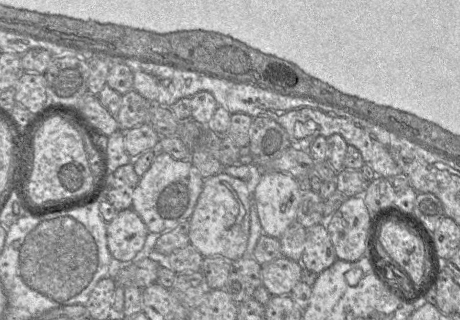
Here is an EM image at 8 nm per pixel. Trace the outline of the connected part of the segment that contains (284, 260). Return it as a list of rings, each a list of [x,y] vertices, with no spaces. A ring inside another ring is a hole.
[[[282,256],[261,265],[261,281],[272,296],[289,295],[300,281],[301,262]]]

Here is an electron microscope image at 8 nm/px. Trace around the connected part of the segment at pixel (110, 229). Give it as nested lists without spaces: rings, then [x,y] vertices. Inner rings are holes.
[[[132,208],[119,211],[106,227],[107,245],[115,264],[134,261],[149,233]]]

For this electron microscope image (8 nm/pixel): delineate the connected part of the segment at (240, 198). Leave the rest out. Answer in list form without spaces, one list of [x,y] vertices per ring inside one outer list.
[[[219,172],[203,182],[189,218],[189,244],[204,258],[220,256],[236,261],[245,255],[250,232],[252,186],[247,181]]]

